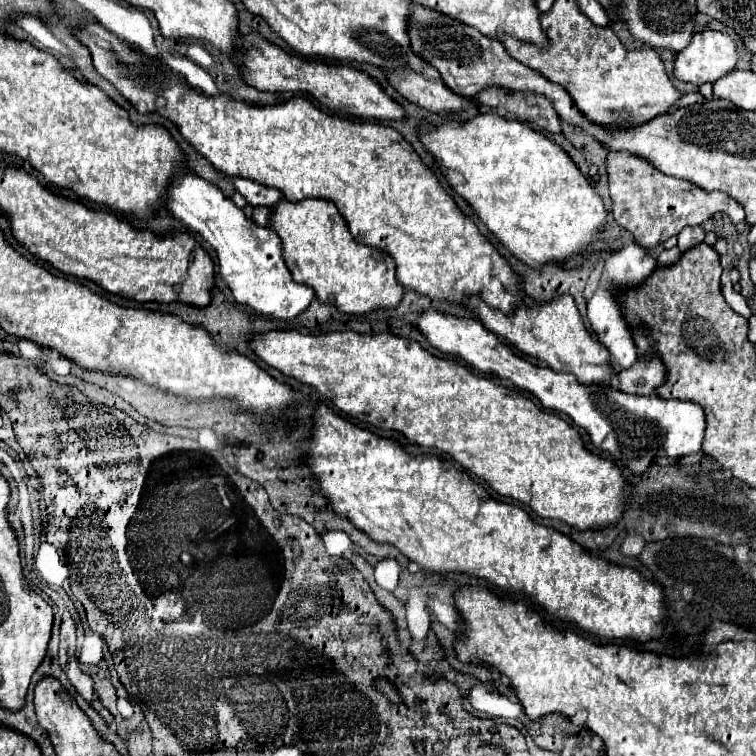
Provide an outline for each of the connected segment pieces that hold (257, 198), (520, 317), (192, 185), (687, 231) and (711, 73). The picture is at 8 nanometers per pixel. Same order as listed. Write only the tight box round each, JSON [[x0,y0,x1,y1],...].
[[232,178,284,206],[468,296,616,386],[166,172,314,320],[678,226,704,252],[674,30,738,86]]

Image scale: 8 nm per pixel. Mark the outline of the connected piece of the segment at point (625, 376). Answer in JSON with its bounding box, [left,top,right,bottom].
[618,354,666,396]

